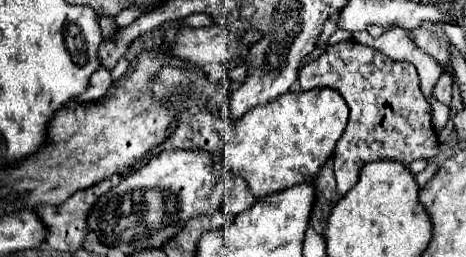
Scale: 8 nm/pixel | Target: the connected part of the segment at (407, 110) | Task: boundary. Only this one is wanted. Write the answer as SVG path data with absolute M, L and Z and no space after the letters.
M344 41L336 45L328 45L326 51L312 61L310 65L304 65L298 73L298 81L302 85L302 91L310 89L322 89L330 87L336 89L346 105L350 107L350 119L346 125L344 135L338 139L334 149L334 173L338 181L338 193L346 195L354 187L354 179L358 179L358 169L362 169L364 163L376 161L376 159L394 159L404 165L410 165L416 159L430 159L438 155L438 137L430 121L430 105L420 89L420 79L416 73L416 67L408 61L394 61L386 57L384 53L366 47L362 43Z

